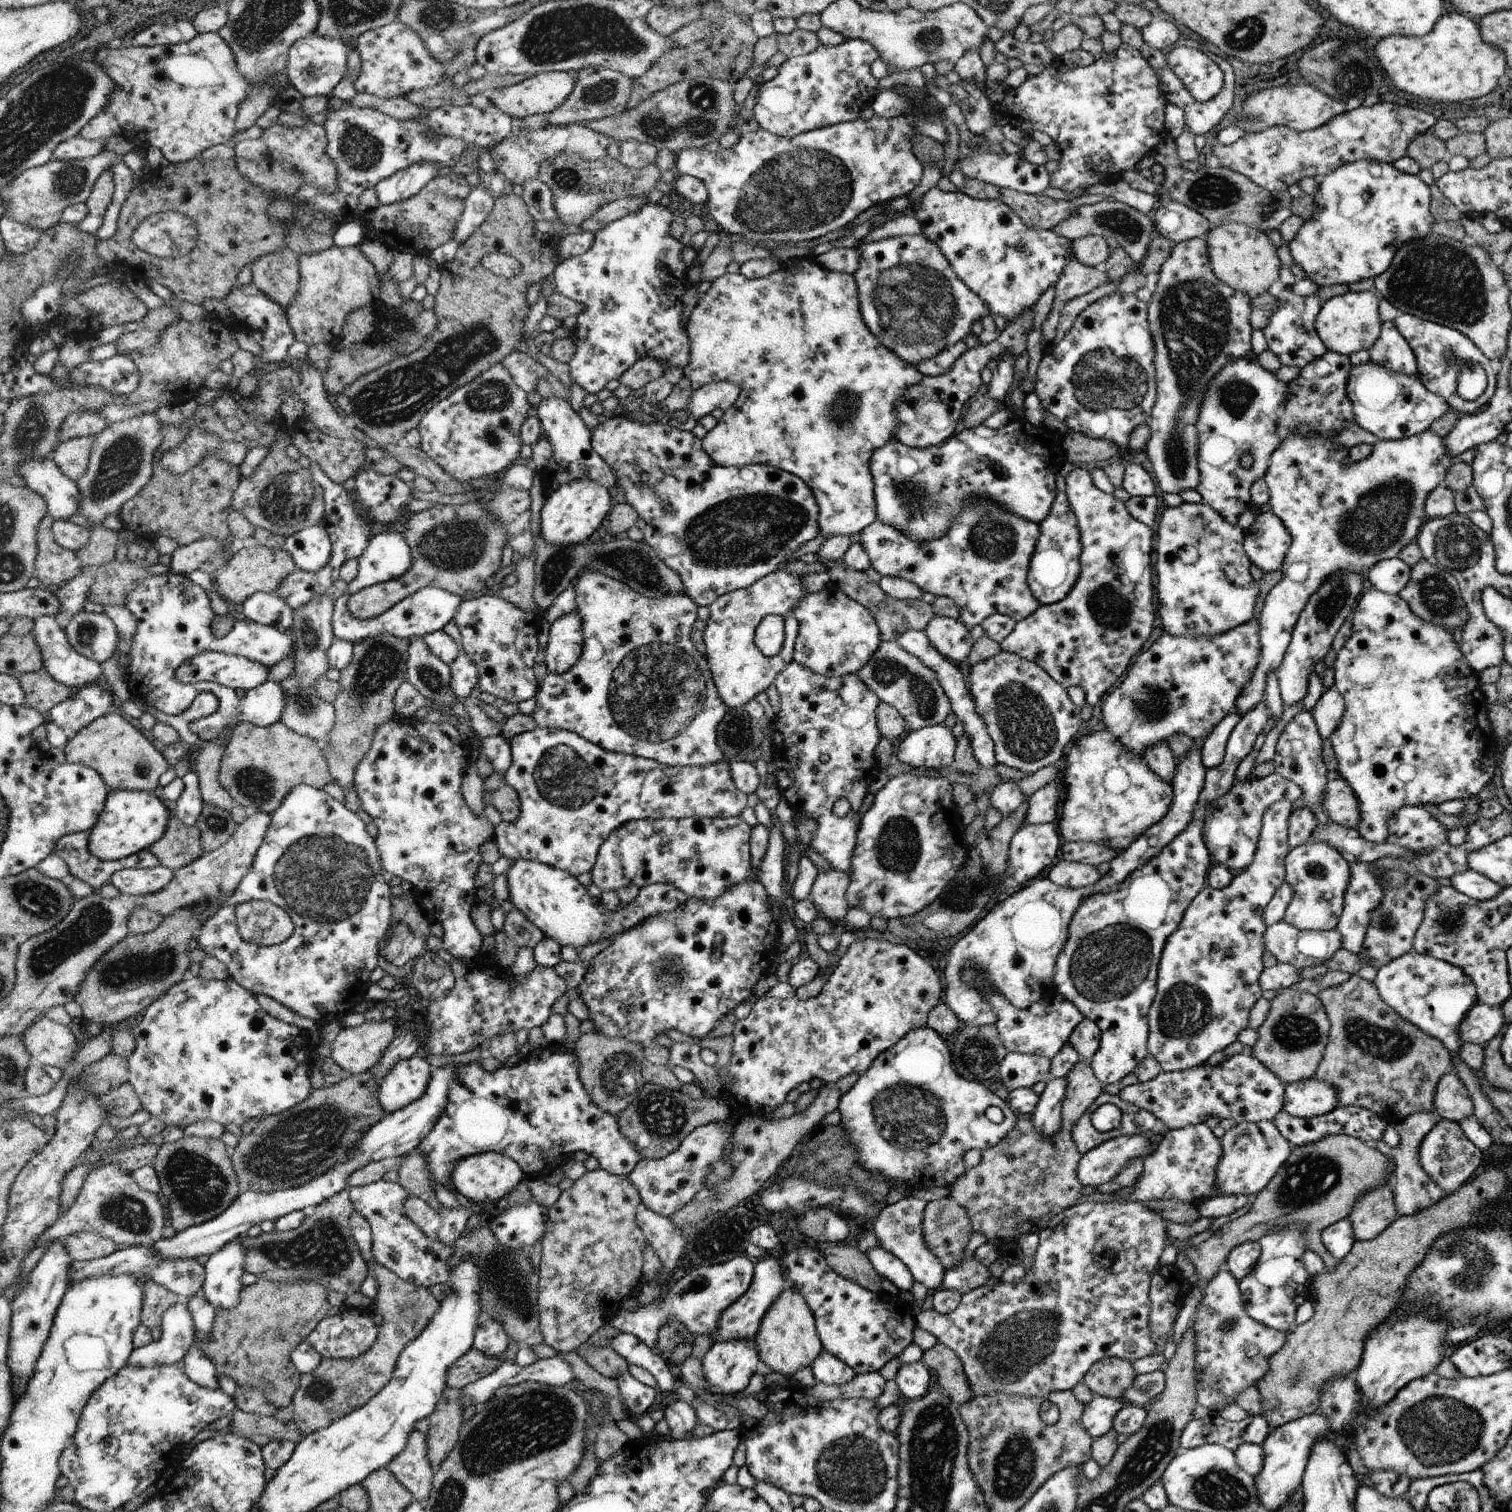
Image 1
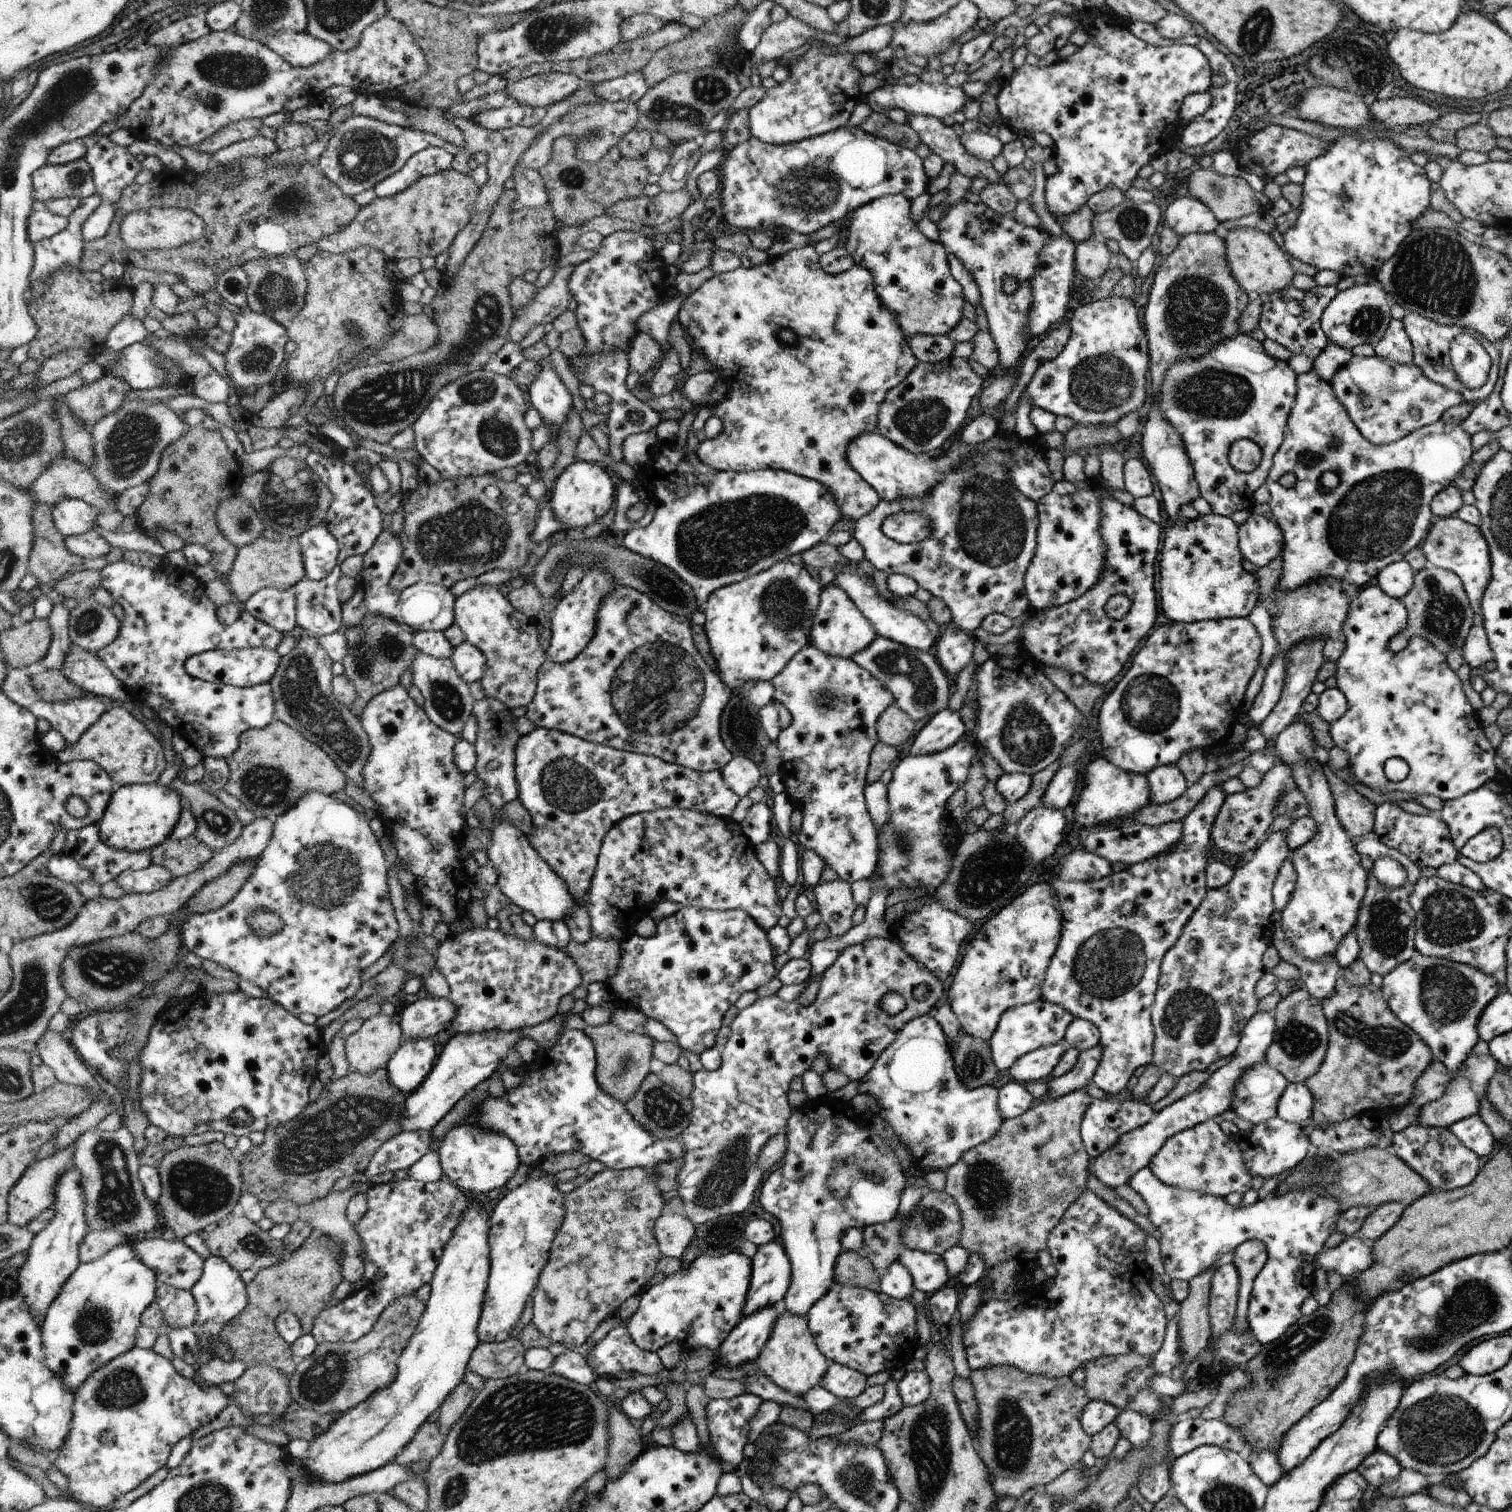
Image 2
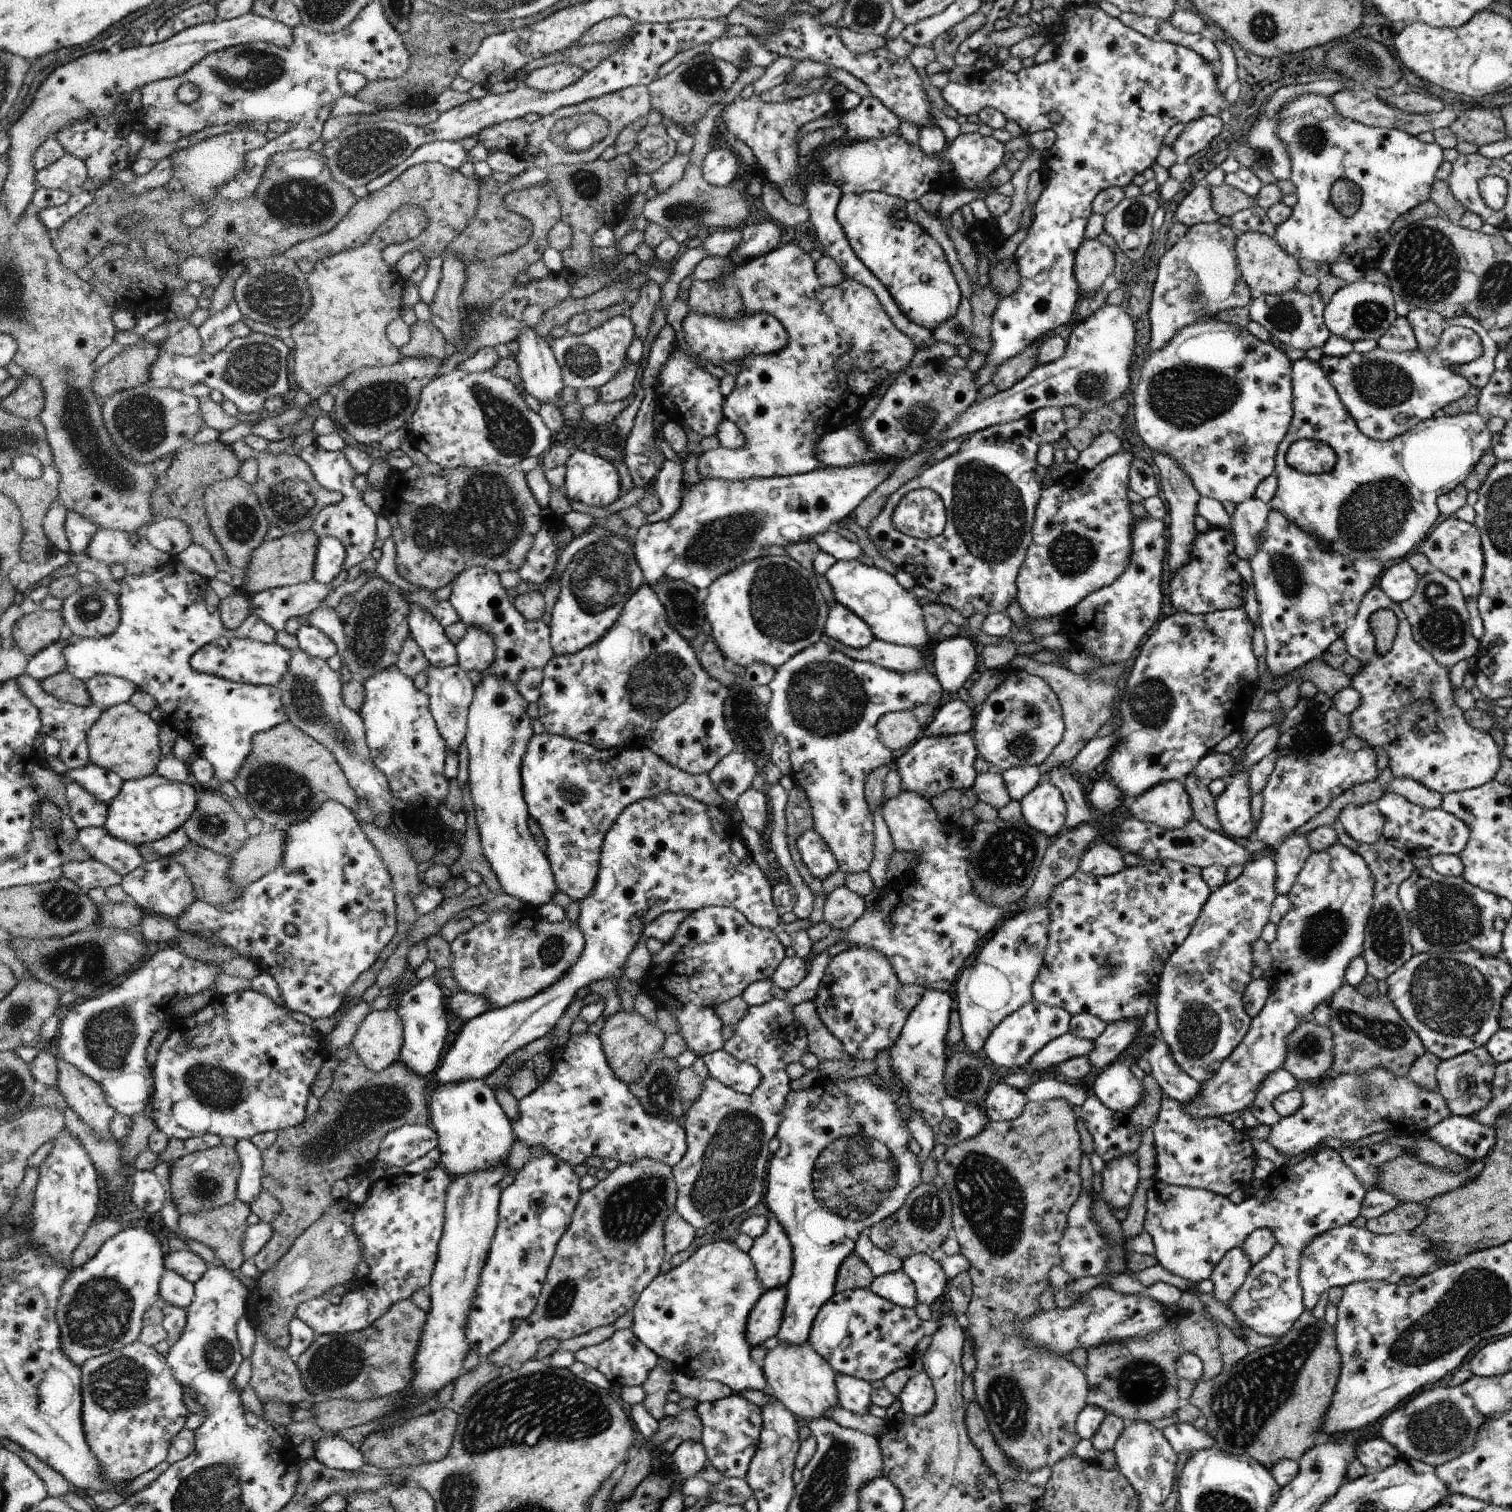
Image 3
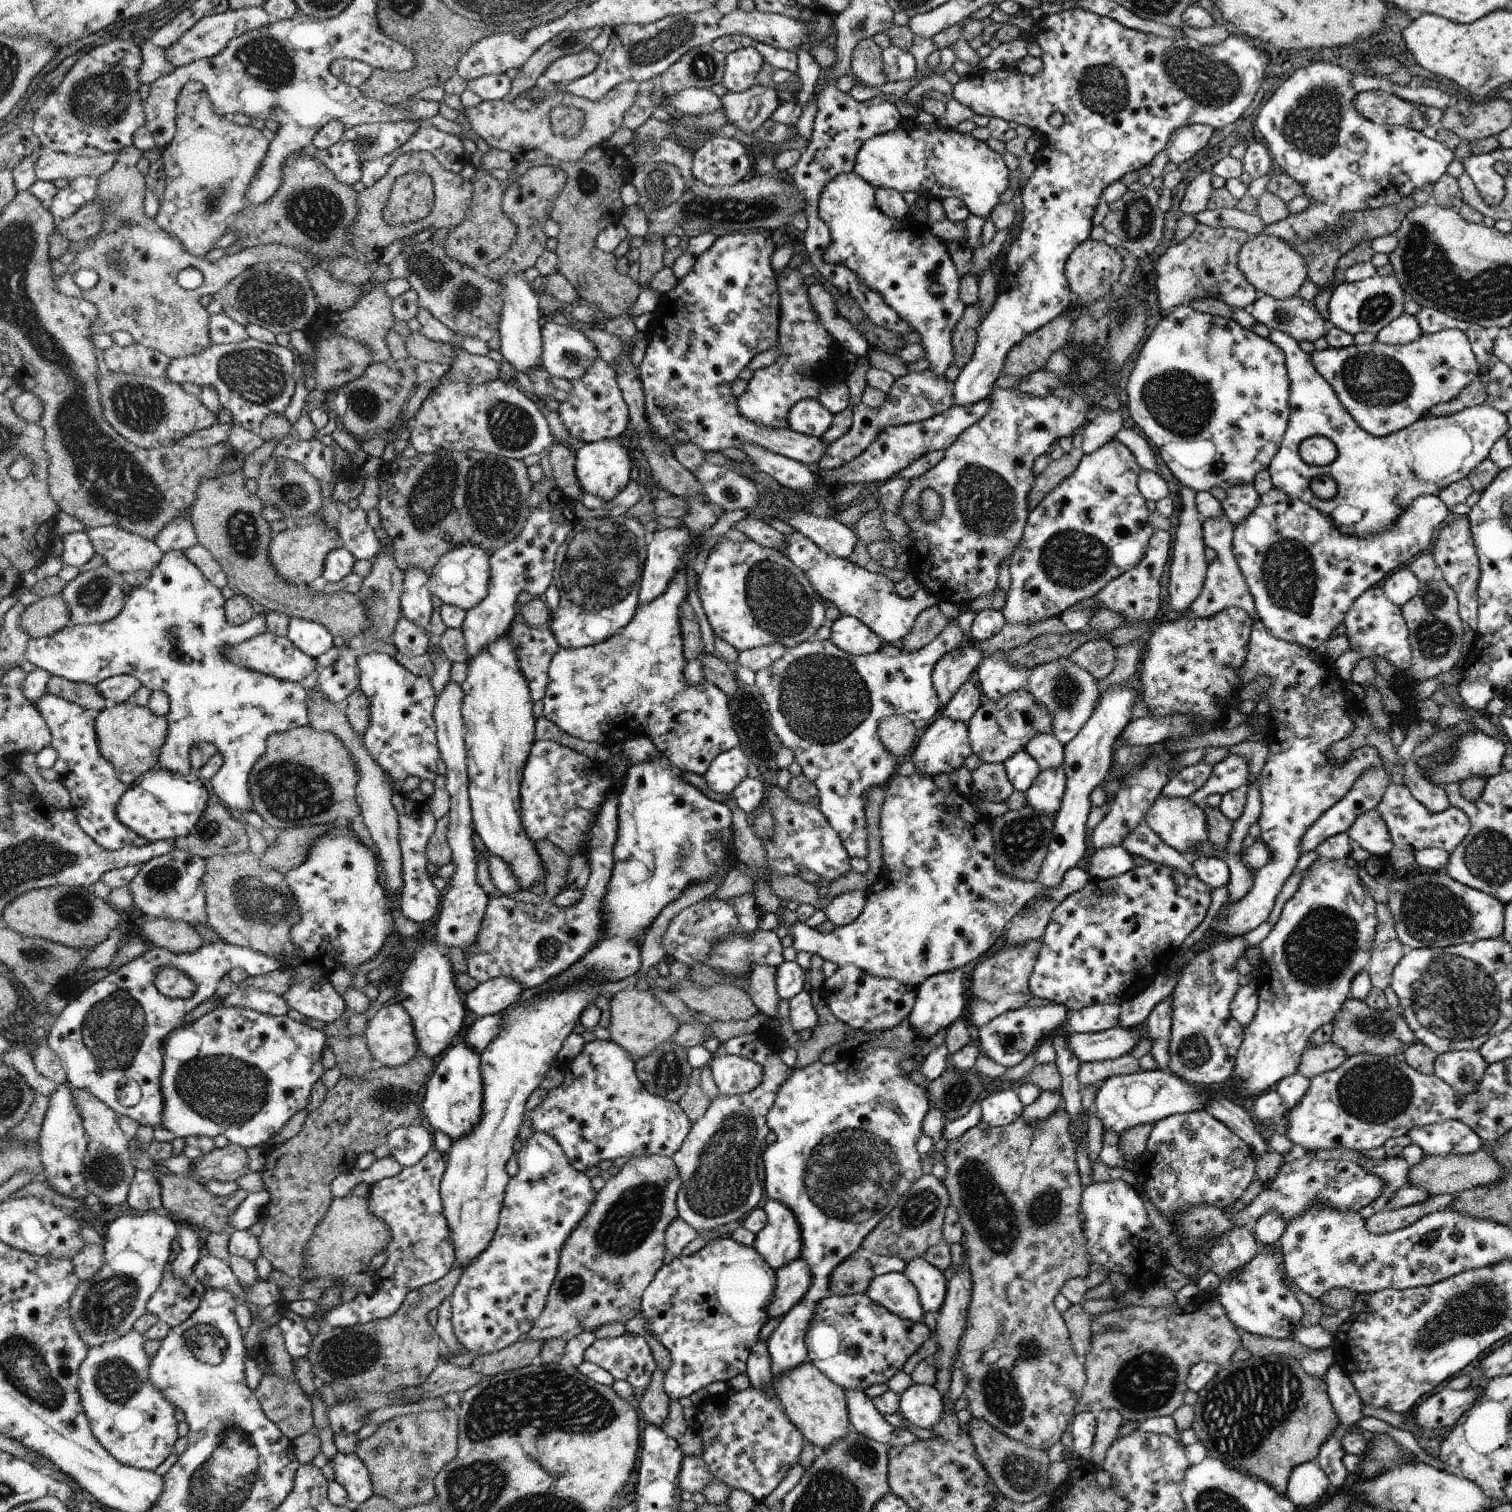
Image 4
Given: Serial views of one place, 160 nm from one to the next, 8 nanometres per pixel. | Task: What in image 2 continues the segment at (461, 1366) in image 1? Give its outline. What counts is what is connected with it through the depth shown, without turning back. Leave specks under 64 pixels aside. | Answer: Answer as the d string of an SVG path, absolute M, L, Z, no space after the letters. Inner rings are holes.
M508 1338L500 1343L480 1343L468 1364L468 1371L486 1379L504 1379L525 1369L526 1350L522 1340Z

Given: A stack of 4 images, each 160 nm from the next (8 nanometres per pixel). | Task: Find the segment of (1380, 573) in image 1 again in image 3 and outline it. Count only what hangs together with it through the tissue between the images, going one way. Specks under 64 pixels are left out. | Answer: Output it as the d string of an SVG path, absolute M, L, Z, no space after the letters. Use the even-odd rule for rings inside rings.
M1403 559L1387 565L1381 574L1377 586L1394 603L1402 604L1413 596L1418 588L1420 576L1412 569L1412 566Z

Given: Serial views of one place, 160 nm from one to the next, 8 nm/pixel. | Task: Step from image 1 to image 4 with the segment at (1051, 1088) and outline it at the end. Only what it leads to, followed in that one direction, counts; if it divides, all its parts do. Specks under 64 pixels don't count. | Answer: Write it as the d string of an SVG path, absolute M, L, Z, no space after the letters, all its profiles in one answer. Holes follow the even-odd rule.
M1253 621L1253 625L1251 626L1251 635L1249 640L1249 647L1248 647L1248 654L1247 659L1244 661L1243 668L1239 672L1239 677L1241 678L1241 688L1247 683L1252 682L1254 678L1260 675L1268 675L1272 677L1273 683L1272 686L1263 693L1263 698L1259 699L1259 701L1263 700L1270 703L1270 712L1268 713L1267 717L1265 718L1265 724L1266 726L1269 726L1271 729L1268 731L1267 736L1267 742L1269 744L1269 755L1266 759L1266 764L1263 766L1262 772L1260 773L1260 776L1258 778L1258 782L1260 785L1261 790L1261 797L1262 797L1262 806L1261 806L1261 813L1260 818L1258 819L1258 824L1261 828L1261 835L1259 838L1261 841L1267 846L1269 850L1269 854L1271 855L1271 858L1268 863L1266 863L1260 870L1256 871L1255 874L1255 881L1252 887L1252 890L1242 899L1239 900L1238 903L1235 903L1234 905L1231 905L1230 907L1226 907L1225 904L1222 906L1219 915L1216 917L1216 924L1214 924L1215 930L1208 932L1206 936L1202 940L1200 940L1198 943L1196 943L1187 953L1186 953L1186 959L1184 960L1183 964L1177 968L1174 972L1170 972L1169 974L1165 974L1165 977L1162 976L1162 974L1165 973L1165 970L1155 978L1155 981L1149 986L1146 987L1143 991L1140 991L1138 994L1134 995L1132 998L1128 1000L1123 1000L1120 1002L1121 1007L1119 1008L1119 1019L1118 1024L1116 1027L1122 1027L1122 1028L1128 1028L1128 1029L1141 1029L1144 1025L1145 1020L1148 1018L1148 1015L1152 1012L1152 1009L1162 1001L1165 1001L1168 997L1172 994L1172 989L1174 988L1174 985L1176 984L1176 981L1178 980L1179 974L1181 973L1181 970L1183 969L1183 966L1187 963L1187 960L1196 952L1199 951L1208 941L1211 941L1212 939L1227 939L1228 937L1238 936L1238 935L1245 935L1246 933L1250 932L1251 930L1254 930L1257 926L1260 926L1262 922L1268 920L1268 916L1270 916L1270 912L1272 912L1272 908L1274 908L1274 902L1276 902L1276 896L1280 894L1280 890L1282 888L1282 885L1286 880L1288 880L1288 877L1292 874L1292 870L1294 870L1296 866L1296 862L1298 862L1298 859L1302 856L1301 850L1300 850L1300 839L1302 836L1304 836L1304 831L1307 828L1310 828L1326 812L1328 809L1331 809L1334 804L1336 804L1339 800L1342 800L1344 796L1347 795L1347 792L1352 788L1352 785L1356 782L1356 779L1359 779L1363 773L1366 771L1370 771L1372 767L1382 767L1383 762L1380 756L1380 753L1378 752L1378 749L1376 747L1373 747L1372 745L1366 745L1360 748L1357 748L1354 750L1352 755L1348 760L1343 762L1341 765L1331 765L1328 762L1328 755L1327 752L1329 751L1329 748L1331 747L1331 744L1334 744L1338 742L1339 740L1344 740L1352 731L1353 731L1353 722L1351 719L1351 716L1354 713L1364 713L1366 712L1366 708L1364 707L1364 703L1360 703L1360 708L1358 708L1358 702L1356 700L1348 699L1347 698L1347 691L1345 690L1345 684L1343 681L1339 680L1339 676L1337 675L1337 672L1335 671L1334 664L1322 664L1318 665L1312 658L1310 657L1310 654L1314 652L1315 650L1307 649L1304 647L1301 647L1300 645L1295 645L1292 643L1288 643L1286 641L1281 641L1280 639L1277 639L1270 631L1267 630L1265 627L1265 624L1258 621Z

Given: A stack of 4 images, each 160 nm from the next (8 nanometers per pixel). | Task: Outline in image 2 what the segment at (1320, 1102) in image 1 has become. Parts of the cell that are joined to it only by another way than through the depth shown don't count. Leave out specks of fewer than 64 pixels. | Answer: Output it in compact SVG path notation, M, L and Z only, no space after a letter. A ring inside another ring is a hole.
M1289 1083L1278 1102L1278 1117L1286 1122L1306 1122L1311 1117L1314 1098L1304 1083Z

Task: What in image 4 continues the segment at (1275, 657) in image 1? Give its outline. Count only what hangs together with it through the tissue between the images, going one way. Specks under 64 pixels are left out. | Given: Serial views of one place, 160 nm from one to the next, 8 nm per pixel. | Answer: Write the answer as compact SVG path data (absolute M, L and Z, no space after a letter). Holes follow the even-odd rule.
M1276 329L1271 330L1268 338L1275 342L1285 354L1285 365L1290 379L1289 403L1291 411L1290 420L1278 452L1267 470L1273 485L1280 492L1315 508L1321 515L1332 520L1334 526L1342 534L1366 539L1390 531L1411 506L1413 500L1424 495L1437 496L1442 489L1452 483L1466 479L1474 468L1489 458L1494 443L1510 428L1506 415L1484 402L1448 416L1418 419L1406 428L1383 437L1369 435L1344 408L1336 391L1314 368L1311 356L1298 346L1296 339L1292 338L1290 334ZM1314 435L1329 438L1336 445L1337 457L1332 464L1325 467L1315 467L1307 465L1300 458L1297 458L1299 443ZM1322 474L1334 478L1334 482L1336 482L1336 494L1328 500L1316 497L1316 494L1309 490L1312 478L1322 476Z

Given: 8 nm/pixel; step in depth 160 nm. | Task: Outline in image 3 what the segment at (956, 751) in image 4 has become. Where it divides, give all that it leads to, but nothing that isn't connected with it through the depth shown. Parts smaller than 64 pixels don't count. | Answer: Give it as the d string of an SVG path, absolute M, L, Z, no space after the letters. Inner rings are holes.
M968 732L963 734L942 734L942 736L925 736L919 739L906 754L897 759L893 768L902 779L903 788L908 792L922 793L931 800L949 789L968 789L975 784L978 773L975 761L978 759L978 746L975 738Z

